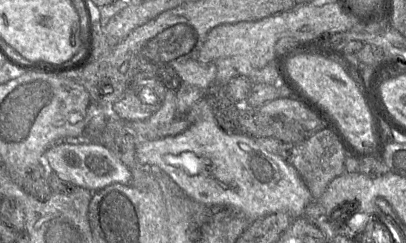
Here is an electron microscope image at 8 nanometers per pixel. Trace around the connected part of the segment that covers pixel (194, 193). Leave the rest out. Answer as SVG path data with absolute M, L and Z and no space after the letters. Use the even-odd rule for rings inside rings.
M204 98L180 116L186 116L189 122L184 132L138 142L136 158L141 165L165 172L192 200L205 206L231 206L250 221L276 212L286 212L292 218L303 216L313 198L298 171L285 158L267 151L254 137L222 130Z

